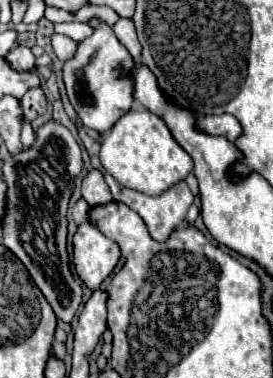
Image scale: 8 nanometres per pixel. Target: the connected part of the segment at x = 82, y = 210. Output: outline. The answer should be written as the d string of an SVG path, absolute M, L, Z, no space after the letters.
M79 199L79 201L75 203L75 207L73 207L73 219L75 219L75 223L77 223L77 225L87 223L87 221L89 221L89 211L91 211L89 203L87 203L85 199Z

